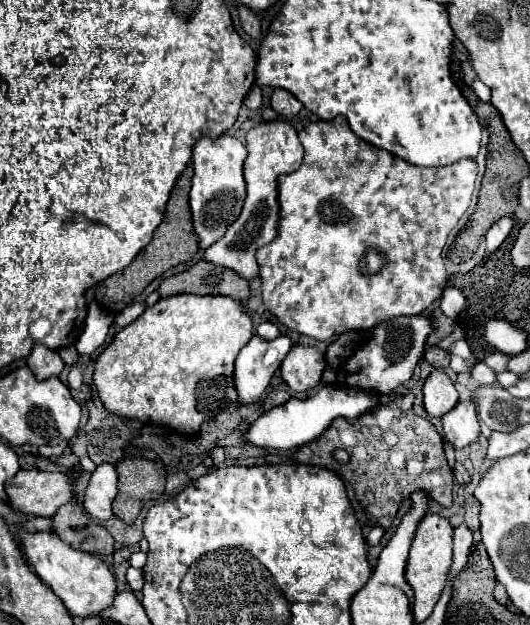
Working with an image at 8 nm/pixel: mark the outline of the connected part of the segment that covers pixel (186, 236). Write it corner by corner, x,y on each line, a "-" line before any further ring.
188,164
188,168
180,174
180,178
176,180
176,186
172,188
170,200
166,204
166,214
162,224
156,228
152,242
134,258
134,262
124,268
124,272
112,274
110,278
106,278
104,282
100,282
100,286
96,288
96,298
102,304
102,308
110,314
118,314
114,312
122,312
152,280
156,280
162,272
188,262
196,252
198,252
198,238
194,234
192,228
192,218
190,218
190,206
188,206
188,190
190,190
190,176
192,176
192,164

